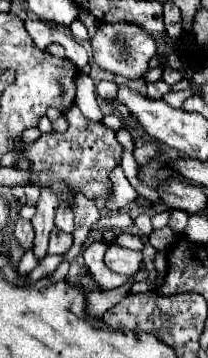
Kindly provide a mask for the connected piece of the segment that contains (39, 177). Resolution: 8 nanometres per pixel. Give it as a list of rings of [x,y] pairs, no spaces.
[[[71,104],[63,112],[69,128],[65,132],[47,132],[41,134],[31,146],[27,146],[27,156],[33,164],[31,182],[35,186],[51,186],[55,192],[63,186],[81,190],[87,198],[105,196],[111,186],[107,174],[121,162],[121,144],[115,138],[115,132],[109,130],[103,122],[87,120],[77,104]]]

